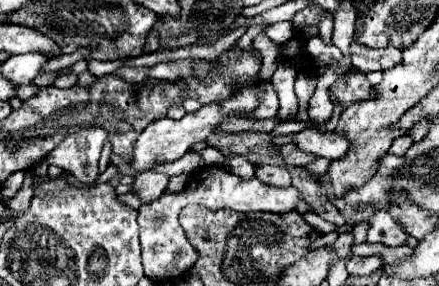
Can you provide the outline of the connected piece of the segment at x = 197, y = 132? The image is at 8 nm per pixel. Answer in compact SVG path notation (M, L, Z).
M247 88L247 90L241 90L239 94L235 94L231 100L225 100L221 104L207 104L203 106L197 114L187 114L185 118L181 118L179 122L171 120L171 118L161 118L157 122L151 122L143 132L141 136L137 138L135 142L135 148L133 148L133 158L131 160L125 160L123 156L117 156L113 154L109 164L115 166L121 174L139 174L141 170L149 170L151 164L157 164L157 162L175 162L179 160L193 144L199 144L203 142L211 132L215 132L215 124L219 124L221 120L227 120L227 118L233 118L233 116L247 116L249 112L253 112L259 104L259 92L255 88Z

